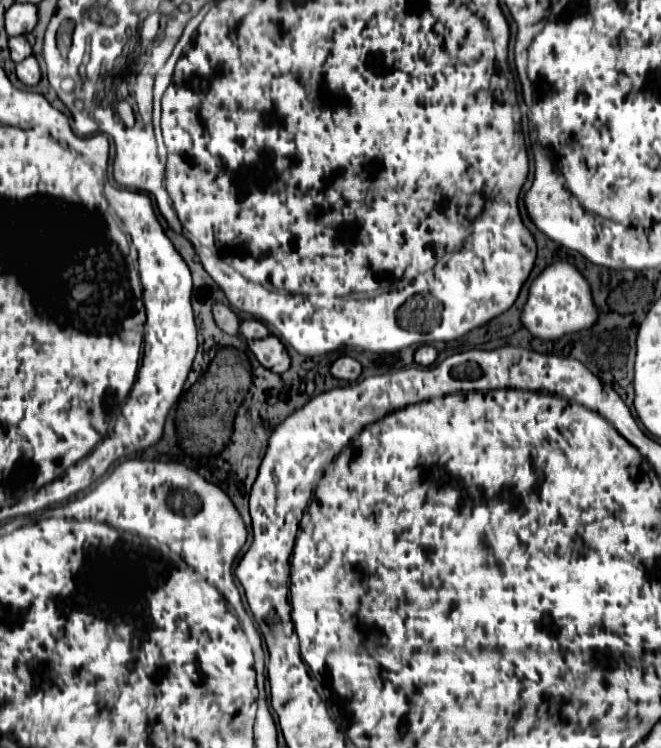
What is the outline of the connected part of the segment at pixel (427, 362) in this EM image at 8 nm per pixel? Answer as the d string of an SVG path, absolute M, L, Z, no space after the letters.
M422 345L422 347L418 347L416 349L416 353L414 353L414 361L418 363L418 365L422 365L422 367L430 367L434 361L436 361L436 349L434 347L430 347L430 345Z

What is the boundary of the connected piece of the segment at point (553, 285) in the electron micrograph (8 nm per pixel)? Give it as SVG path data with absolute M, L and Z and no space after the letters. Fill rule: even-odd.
M556 261L548 265L530 285L528 301L522 309L522 325L542 341L556 341L566 333L578 333L590 329L598 319L596 305L592 301L590 285L576 265L566 261Z

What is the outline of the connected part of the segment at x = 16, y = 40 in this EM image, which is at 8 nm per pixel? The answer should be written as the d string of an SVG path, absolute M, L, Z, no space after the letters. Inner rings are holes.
M10 37L8 45L10 45L10 55L12 55L12 61L14 61L14 63L20 63L20 61L24 61L26 57L32 55L32 47L30 47L30 43L26 41L26 37Z

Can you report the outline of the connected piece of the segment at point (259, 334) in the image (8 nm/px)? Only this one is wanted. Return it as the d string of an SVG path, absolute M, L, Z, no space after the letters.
M244 319L240 323L240 333L246 341L254 341L254 339L264 339L264 337L270 337L270 331L264 323L256 321L256 319Z

